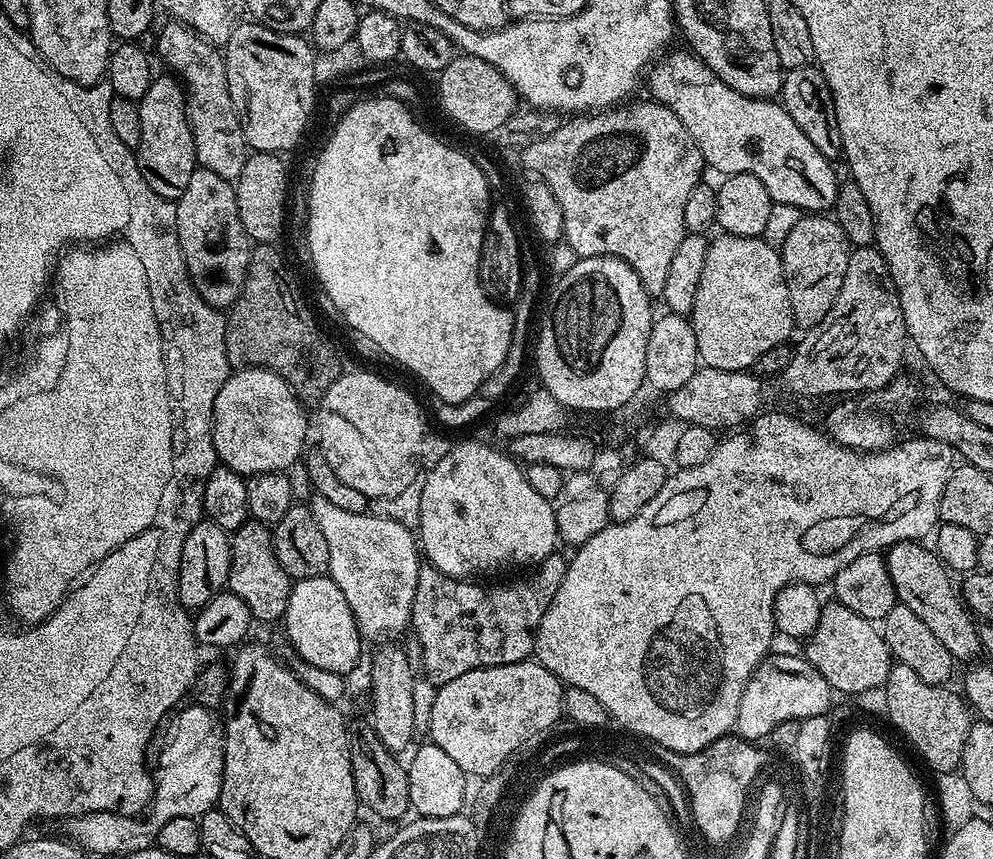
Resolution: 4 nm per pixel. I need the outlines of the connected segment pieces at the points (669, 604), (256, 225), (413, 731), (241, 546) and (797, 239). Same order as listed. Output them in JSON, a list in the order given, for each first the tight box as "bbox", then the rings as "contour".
[{"bbox":[534,410,954,750],"contour":[[[769,410],[761,411],[760,415],[755,420],[747,425],[746,430],[737,431],[729,440],[721,439],[717,443],[714,454],[710,454],[710,458],[706,458],[706,462],[702,462],[702,466],[694,466],[693,468],[682,468],[673,471],[669,475],[668,481],[662,486],[662,490],[658,490],[658,494],[654,494],[654,498],[650,498],[650,503],[639,513],[634,514],[634,518],[630,518],[630,522],[615,522],[609,523],[606,528],[600,533],[594,534],[592,538],[584,545],[577,547],[571,554],[568,560],[568,569],[562,578],[562,586],[558,586],[558,594],[554,594],[554,598],[550,602],[550,606],[546,610],[546,614],[542,614],[542,622],[540,627],[536,629],[536,647],[534,649],[535,659],[542,665],[546,666],[546,670],[550,670],[550,674],[554,674],[560,680],[561,684],[569,688],[577,688],[578,690],[587,690],[591,697],[598,698],[601,705],[610,710],[611,713],[616,713],[622,722],[622,726],[629,724],[629,727],[636,728],[640,732],[648,732],[650,736],[654,736],[657,740],[664,741],[664,745],[672,745],[672,748],[679,749],[695,749],[702,750],[709,748],[718,738],[729,735],[735,729],[736,719],[738,718],[738,702],[742,702],[742,690],[746,690],[746,682],[750,682],[753,672],[764,657],[773,651],[772,636],[777,635],[776,619],[774,618],[774,598],[786,586],[791,584],[810,584],[813,586],[821,586],[827,582],[835,581],[838,570],[842,570],[842,566],[846,566],[850,562],[854,562],[854,558],[858,558],[863,552],[880,552],[887,550],[892,545],[902,542],[903,540],[914,540],[917,542],[923,541],[925,538],[933,535],[934,529],[937,527],[940,520],[940,499],[942,498],[942,490],[946,486],[946,482],[950,478],[954,467],[954,453],[952,448],[946,442],[938,442],[929,436],[917,435],[916,440],[904,440],[893,443],[892,447],[885,448],[883,452],[858,452],[855,448],[847,448],[833,440],[831,436],[820,432],[816,428],[811,428],[808,424],[803,424],[800,420],[795,420],[792,416],[787,416],[784,412],[768,412]]]},{"bbox":[234,152,290,244],"contour":[[[252,152],[246,166],[242,166],[242,174],[234,181],[236,201],[238,202],[238,218],[242,218],[242,226],[249,240],[256,244],[275,244],[286,232],[286,213],[290,207],[288,201],[288,168],[275,152]]]},{"bbox":[370,642,418,754],"contour":[[[396,642],[388,645],[390,645],[389,648],[382,649],[372,660],[372,716],[370,715],[370,723],[378,734],[382,746],[386,746],[386,750],[390,750],[394,754],[401,754],[400,752],[406,751],[405,753],[407,753],[413,747],[412,735],[417,735],[418,732],[414,722],[413,703],[413,687],[418,676],[403,647],[399,643],[396,645]]]},{"bbox":[226,518,294,621],"contour":[[[250,518],[237,532],[231,533],[230,539],[232,557],[226,585],[227,591],[238,594],[238,598],[242,598],[242,602],[246,602],[246,606],[250,606],[253,621],[283,621],[286,602],[290,602],[294,581],[286,574],[286,570],[282,570],[282,566],[274,554],[269,525],[260,524],[257,520]]]},{"bbox":[779,214,850,330],"contour":[[[828,214],[801,215],[798,226],[790,230],[786,242],[779,245],[780,261],[784,267],[786,290],[790,290],[790,310],[795,327],[800,330],[821,324],[842,290],[842,278],[846,278],[846,262],[850,245],[842,226]]]}]

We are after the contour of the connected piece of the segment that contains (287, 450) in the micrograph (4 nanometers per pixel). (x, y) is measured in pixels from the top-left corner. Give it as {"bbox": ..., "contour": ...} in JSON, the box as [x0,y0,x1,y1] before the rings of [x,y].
{"bbox":[212,368,310,478],"contour":[[[268,368],[235,369],[226,378],[222,390],[218,390],[218,398],[214,398],[212,441],[217,461],[245,478],[267,472],[288,472],[291,464],[301,459],[308,428],[310,432],[310,416],[304,413],[304,408],[305,405],[296,397],[292,387]]]}

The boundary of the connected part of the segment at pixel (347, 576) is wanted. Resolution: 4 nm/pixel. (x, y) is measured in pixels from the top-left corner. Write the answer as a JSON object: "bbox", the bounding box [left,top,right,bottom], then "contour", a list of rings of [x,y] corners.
{"bbox":[308,495,422,638],"contour":[[[313,495],[308,505],[314,520],[325,535],[326,546],[330,551],[328,575],[342,590],[355,616],[361,635],[365,638],[396,638],[400,632],[409,629],[412,620],[414,591],[417,590],[418,574],[422,567],[417,539],[413,531],[402,524],[374,517],[369,512],[356,512],[339,509],[326,498]]]}

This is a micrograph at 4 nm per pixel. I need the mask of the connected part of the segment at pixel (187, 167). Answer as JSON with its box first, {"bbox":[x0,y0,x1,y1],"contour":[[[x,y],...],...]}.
{"bbox":[135,75,197,201],"contour":[[[157,75],[150,90],[140,99],[142,142],[135,148],[136,160],[146,178],[146,186],[163,200],[177,201],[197,168],[194,138],[188,125],[188,109],[181,81],[175,75]]]}

